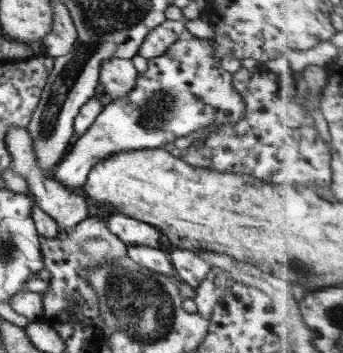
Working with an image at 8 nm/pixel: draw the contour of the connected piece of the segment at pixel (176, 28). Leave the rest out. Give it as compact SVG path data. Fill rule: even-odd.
M166 19L163 24L154 28L146 37L138 54L146 59L162 56L168 48L175 44L185 33L185 20L176 21Z

